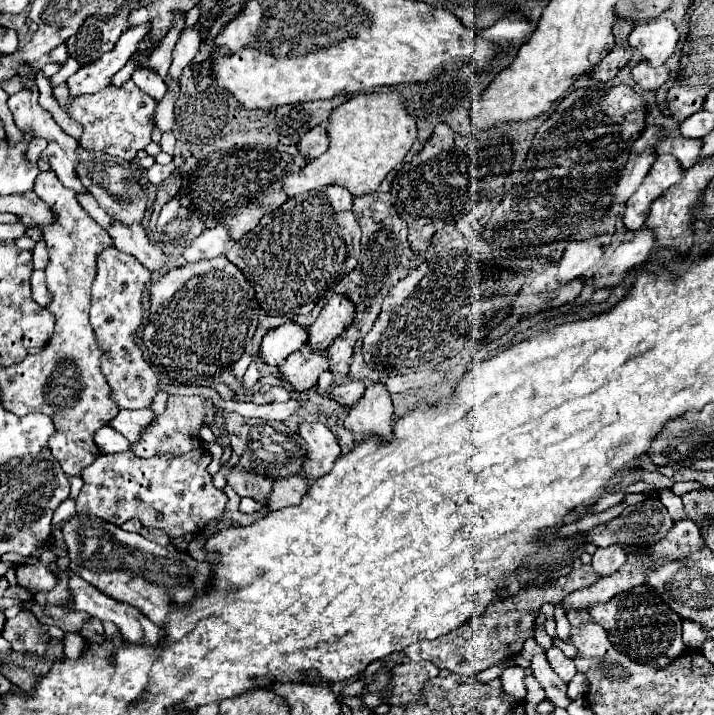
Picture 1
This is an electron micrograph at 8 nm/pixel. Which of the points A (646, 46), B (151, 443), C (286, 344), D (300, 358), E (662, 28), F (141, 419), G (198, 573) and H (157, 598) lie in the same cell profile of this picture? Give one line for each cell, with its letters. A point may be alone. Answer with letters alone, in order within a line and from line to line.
A E
B
C
D
F
G H

